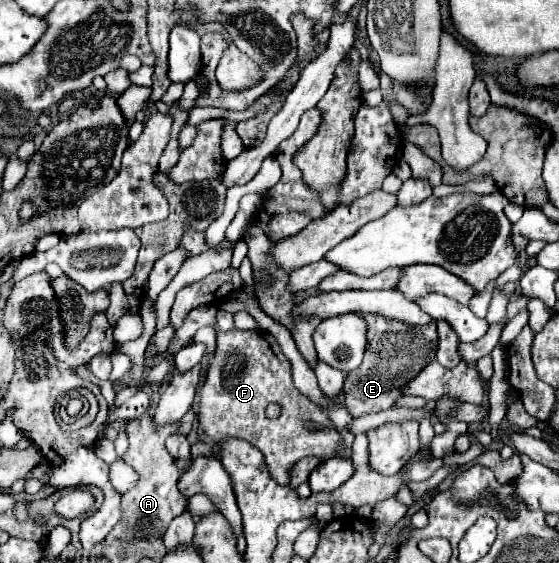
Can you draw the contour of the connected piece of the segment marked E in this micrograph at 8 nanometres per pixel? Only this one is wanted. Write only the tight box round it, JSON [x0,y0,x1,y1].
[344,314,438,418]

